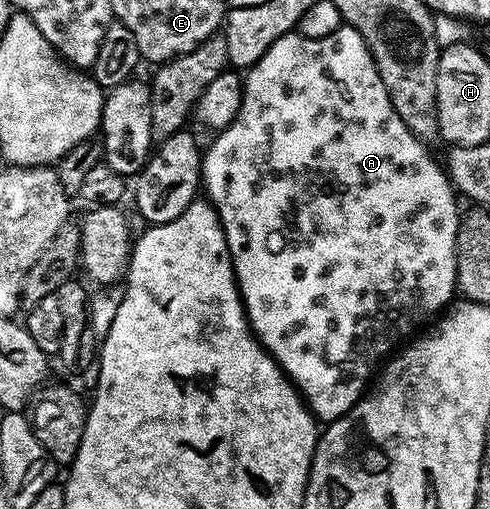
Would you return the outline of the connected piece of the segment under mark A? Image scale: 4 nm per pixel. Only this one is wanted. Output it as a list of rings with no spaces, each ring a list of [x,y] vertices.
[[[345,24],[332,32],[332,36],[323,38],[306,38],[297,32],[280,36],[280,40],[276,40],[272,48],[268,48],[268,52],[260,56],[258,63],[245,71],[240,112],[236,120],[232,120],[232,124],[217,131],[213,138],[214,143],[205,147],[202,156],[202,186],[205,197],[217,210],[218,219],[224,228],[226,247],[234,265],[234,278],[238,282],[238,291],[242,294],[246,319],[250,322],[258,343],[276,359],[278,367],[297,388],[302,401],[310,407],[310,413],[315,419],[322,424],[335,422],[363,397],[365,390],[362,389],[371,385],[380,363],[399,345],[397,342],[405,334],[413,335],[413,330],[429,314],[437,315],[447,305],[445,302],[450,297],[455,297],[454,249],[460,217],[456,191],[439,159],[437,162],[426,151],[427,143],[412,133],[396,108],[392,108],[388,88],[384,88],[384,80],[380,80],[380,72],[369,48],[364,44],[364,36],[360,36],[356,28]]]

